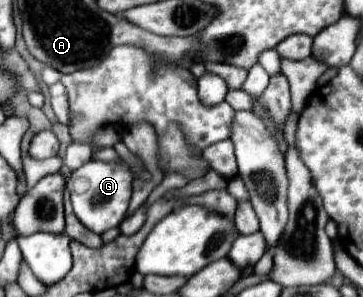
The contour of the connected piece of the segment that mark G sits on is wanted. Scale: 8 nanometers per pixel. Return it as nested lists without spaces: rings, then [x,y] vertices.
[[[90,160],[90,162],[82,164],[78,170],[74,170],[72,176],[68,178],[66,186],[70,190],[72,208],[74,208],[74,214],[78,216],[78,220],[86,228],[94,230],[96,234],[102,234],[104,230],[120,226],[120,222],[124,220],[124,214],[128,210],[128,204],[130,204],[134,178],[136,176],[132,172],[132,166],[124,160],[120,160],[120,162]]]

